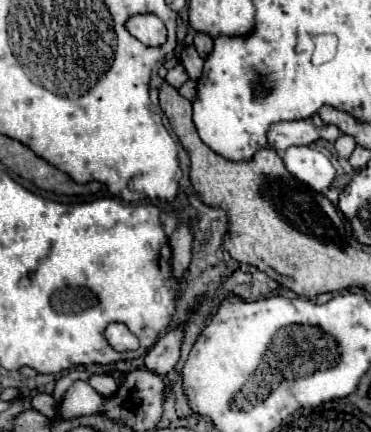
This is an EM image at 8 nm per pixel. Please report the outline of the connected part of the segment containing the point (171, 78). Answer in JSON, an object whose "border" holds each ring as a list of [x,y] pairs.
{"border":[[[180,63],[166,73],[166,83],[170,83],[174,89],[178,89],[184,81],[188,81],[188,75],[186,75],[186,69]]]}

